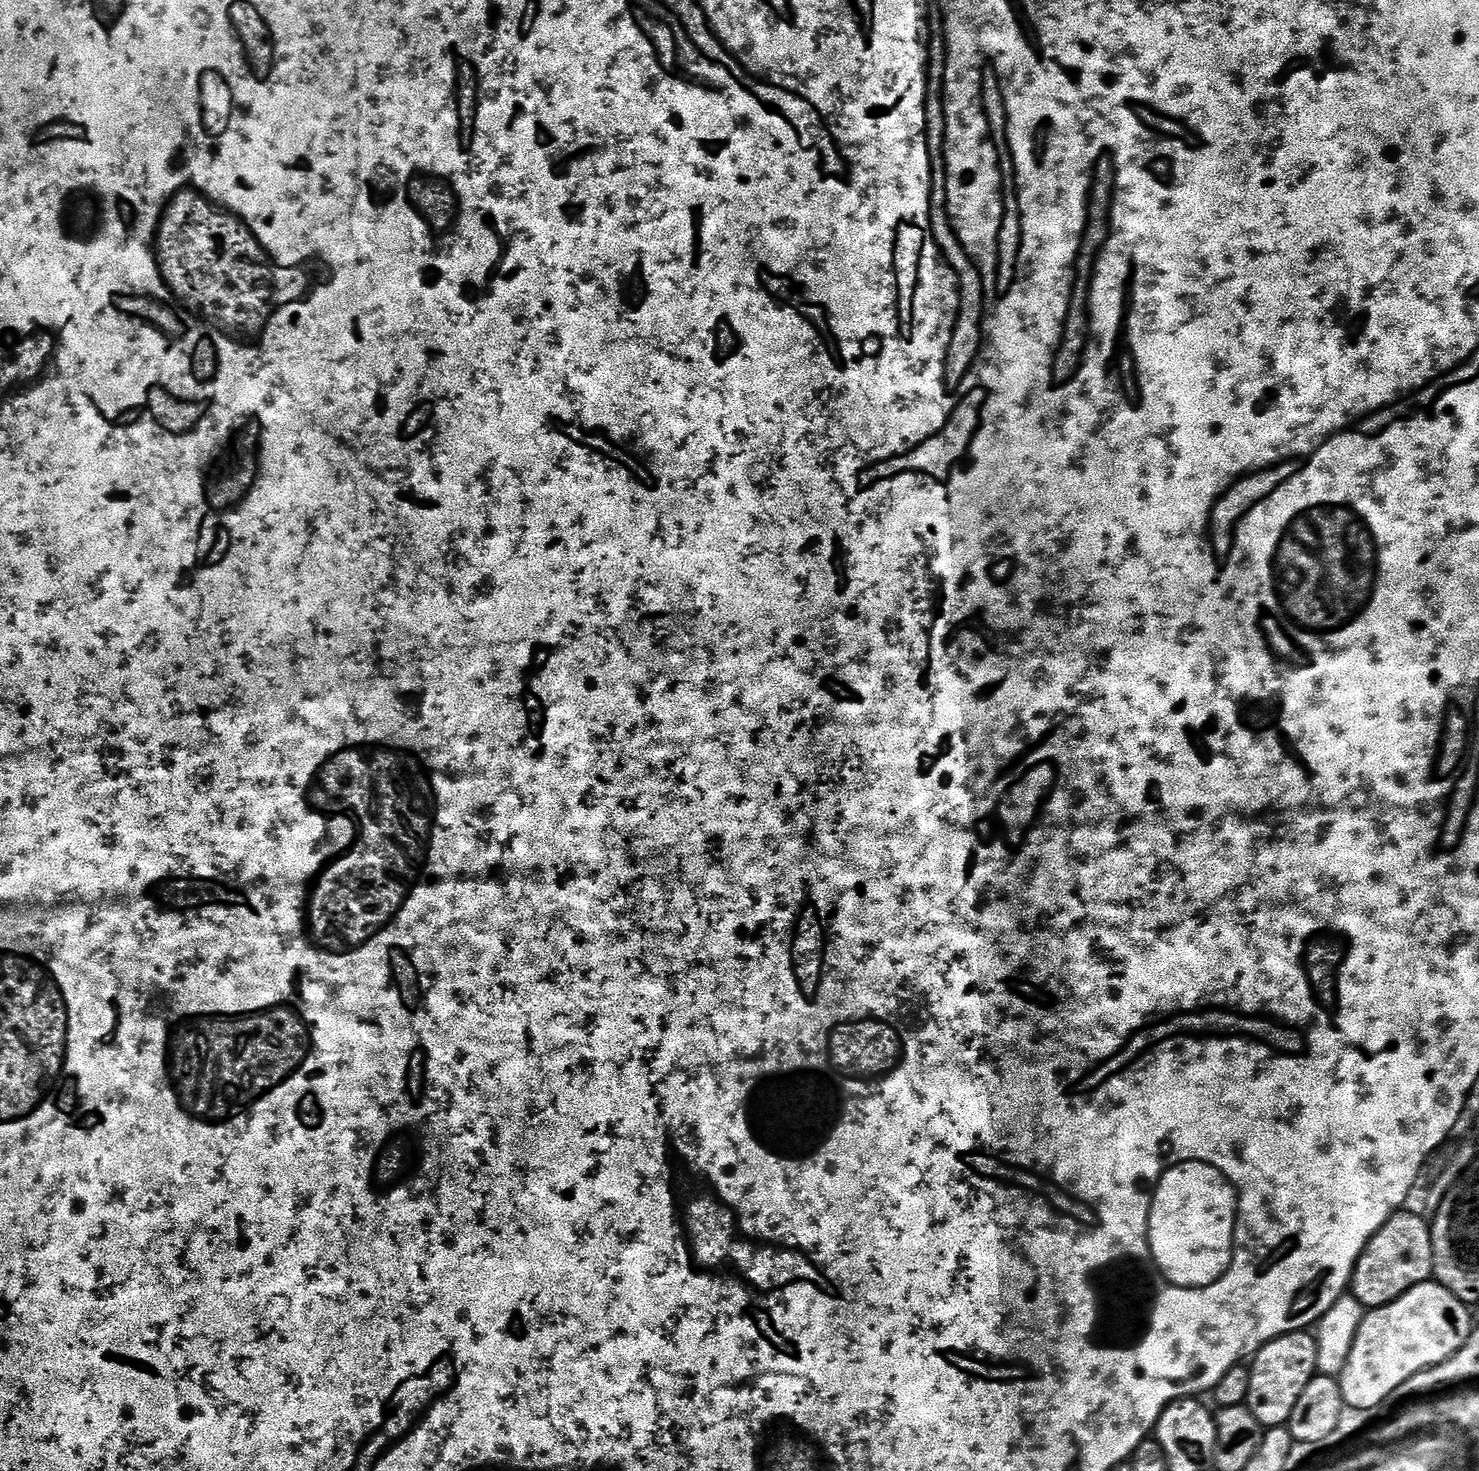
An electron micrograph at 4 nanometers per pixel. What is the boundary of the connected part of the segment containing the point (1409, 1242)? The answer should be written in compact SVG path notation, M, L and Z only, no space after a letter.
M1409 1210L1393 1214L1370 1238L1362 1250L1352 1272L1351 1295L1363 1304L1365 1309L1381 1308L1394 1302L1406 1290L1419 1284L1427 1284L1433 1279L1434 1246L1432 1229L1427 1219L1415 1216Z

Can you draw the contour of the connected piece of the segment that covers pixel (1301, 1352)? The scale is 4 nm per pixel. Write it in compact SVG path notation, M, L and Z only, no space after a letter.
M1311 1331L1291 1332L1274 1338L1264 1345L1250 1360L1250 1390L1246 1406L1258 1418L1264 1429L1283 1428L1290 1414L1294 1414L1294 1405L1306 1390L1307 1384L1317 1375L1318 1346Z

